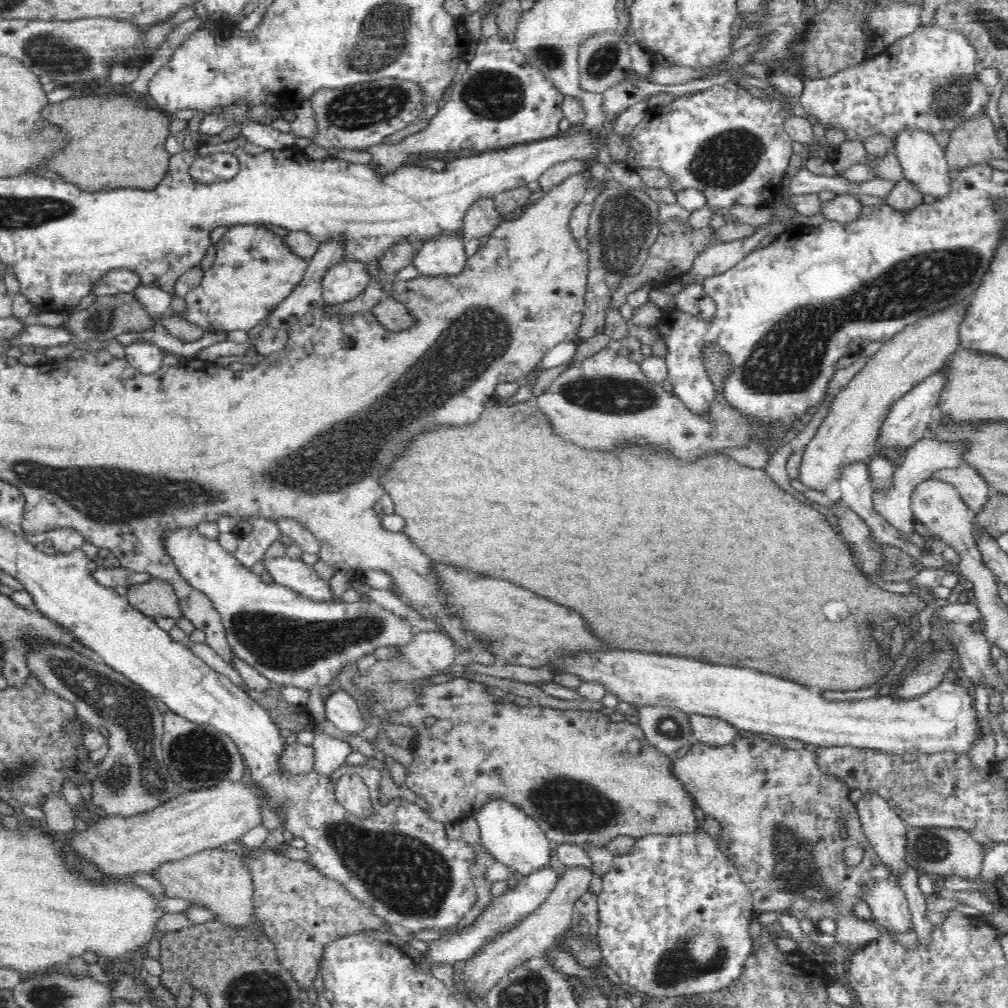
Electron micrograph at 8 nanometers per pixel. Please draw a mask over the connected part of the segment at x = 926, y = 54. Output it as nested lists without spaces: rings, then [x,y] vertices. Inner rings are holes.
[[[921,23],[914,32],[897,38],[881,53],[866,57],[861,64],[826,78],[805,79],[800,104],[825,132],[841,130],[845,132],[843,140],[859,140],[862,144],[874,136],[885,136],[892,142],[893,148],[889,150],[896,152],[898,134],[904,130],[919,130],[932,136],[942,132],[950,135],[968,120],[986,114],[992,91],[980,79],[980,72],[978,51],[962,31]]]

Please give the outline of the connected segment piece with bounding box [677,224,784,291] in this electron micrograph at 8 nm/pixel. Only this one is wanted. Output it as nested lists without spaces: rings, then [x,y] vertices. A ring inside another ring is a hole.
[[[764,224],[756,230],[754,236],[750,236],[746,240],[736,240],[706,248],[694,260],[692,270],[682,272],[682,276],[680,276],[677,283],[684,291],[692,286],[704,283],[712,276],[719,276],[735,268],[746,259],[746,256],[750,256],[752,252],[759,248],[762,238],[770,232],[780,235],[784,232],[784,228],[779,224],[774,224],[774,226]]]

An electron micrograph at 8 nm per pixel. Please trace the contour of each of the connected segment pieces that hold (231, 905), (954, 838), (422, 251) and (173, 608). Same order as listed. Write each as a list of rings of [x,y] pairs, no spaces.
[[[216,847],[209,848],[205,851],[195,852],[194,854],[184,856],[180,860],[168,861],[159,864],[151,876],[157,879],[165,890],[165,896],[168,898],[186,898],[196,905],[210,909],[216,913],[216,920],[230,925],[247,925],[258,921],[256,914],[253,912],[254,898],[254,876],[250,871],[250,865],[246,863],[247,855],[236,854],[235,847]]]
[[[910,827],[906,831],[906,862],[916,865],[925,874],[934,873],[941,878],[958,875],[962,878],[977,878],[985,855],[978,844],[976,834],[962,828]]]
[[[442,234],[438,240],[430,240],[416,250],[413,266],[420,275],[434,279],[463,274],[469,259],[464,253],[462,234]]]
[[[152,580],[128,586],[129,603],[150,618],[180,618],[183,616],[178,595],[168,581]]]

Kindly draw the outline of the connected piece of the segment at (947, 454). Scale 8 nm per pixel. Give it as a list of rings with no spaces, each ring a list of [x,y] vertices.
[[[924,437],[916,441],[912,446],[905,449],[902,460],[895,466],[889,485],[878,487],[872,495],[874,510],[889,522],[894,528],[909,535],[914,532],[914,520],[911,507],[911,492],[915,484],[930,479],[937,470],[943,468],[956,468],[963,466],[961,452],[963,446],[960,444],[944,444],[933,438]]]

